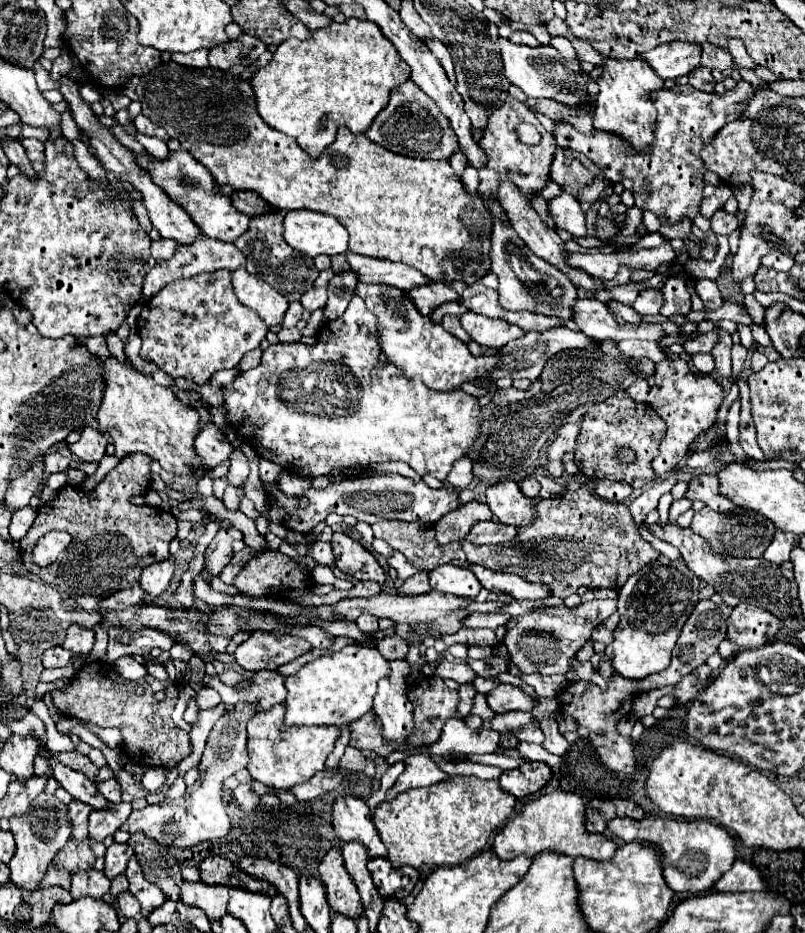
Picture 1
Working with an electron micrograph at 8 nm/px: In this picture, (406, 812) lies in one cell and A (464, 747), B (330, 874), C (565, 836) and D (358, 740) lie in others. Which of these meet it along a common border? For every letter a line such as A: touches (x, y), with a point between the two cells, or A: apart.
A: apart
B: apart
C: touches (505, 822)
D: apart

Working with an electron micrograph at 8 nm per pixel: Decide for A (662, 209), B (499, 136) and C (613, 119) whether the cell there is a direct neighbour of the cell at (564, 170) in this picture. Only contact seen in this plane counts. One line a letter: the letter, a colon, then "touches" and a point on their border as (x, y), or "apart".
A: touches (566, 147)
B: touches (552, 161)
C: apart

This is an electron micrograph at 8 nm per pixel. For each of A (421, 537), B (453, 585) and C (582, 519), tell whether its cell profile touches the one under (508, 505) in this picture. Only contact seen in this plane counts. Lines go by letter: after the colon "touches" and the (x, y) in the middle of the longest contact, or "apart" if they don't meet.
A: apart
B: apart
C: touches (532, 521)

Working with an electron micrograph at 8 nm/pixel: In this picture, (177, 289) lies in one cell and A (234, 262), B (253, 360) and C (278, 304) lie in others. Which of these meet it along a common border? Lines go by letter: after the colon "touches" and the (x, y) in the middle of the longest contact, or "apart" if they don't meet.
A: touches (187, 277)
B: touches (245, 353)
C: touches (244, 304)

